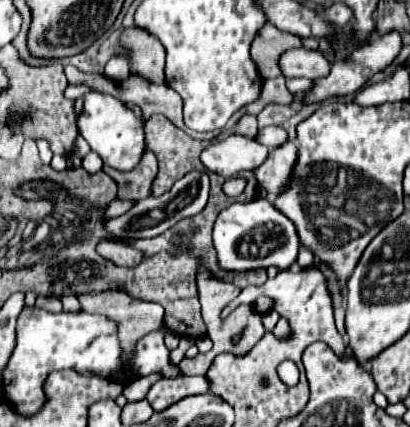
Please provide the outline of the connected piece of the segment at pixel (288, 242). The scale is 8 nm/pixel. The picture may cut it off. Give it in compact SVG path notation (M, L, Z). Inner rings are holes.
M257 198L249 204L231 204L225 208L213 228L213 242L219 254L219 264L227 270L249 270L261 266L287 268L297 260L299 236L295 224L267 198Z

